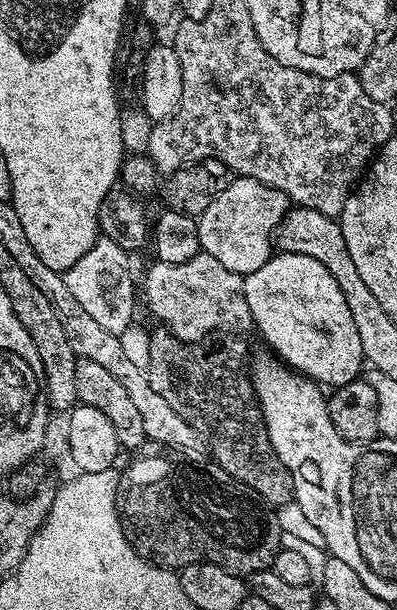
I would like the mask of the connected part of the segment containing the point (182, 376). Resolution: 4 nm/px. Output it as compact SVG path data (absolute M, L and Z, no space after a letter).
M159 328L151 334L149 344L149 364L147 379L153 392L165 396L165 400L204 439L211 441L211 454L214 465L220 466L225 473L233 476L241 484L245 484L258 498L263 499L268 506L278 508L286 502L290 503L295 496L293 476L285 464L281 464L281 456L273 448L269 440L269 432L265 428L263 413L255 398L255 389L251 383L251 375L245 362L239 358L231 358L227 350L198 350L195 344L180 342L174 334Z

